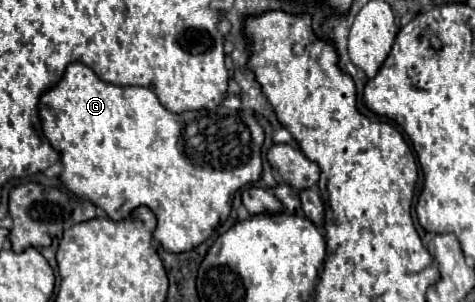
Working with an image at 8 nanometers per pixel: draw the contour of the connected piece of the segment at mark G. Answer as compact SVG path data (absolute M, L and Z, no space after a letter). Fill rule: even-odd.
M72 63L72 65L68 65L66 73L58 81L58 85L54 85L50 91L46 91L46 95L42 95L42 99L40 99L40 119L42 119L42 129L44 129L46 139L52 143L54 149L58 149L62 153L62 163L64 163L64 171L60 175L62 183L72 193L90 199L98 209L102 209L114 221L128 219L132 215L132 211L136 211L138 207L148 207L156 215L156 219L158 219L158 225L156 225L156 231L154 231L154 239L166 251L170 251L170 253L190 251L190 249L198 247L200 243L204 243L210 235L214 235L216 229L218 229L218 225L228 219L234 195L242 187L256 183L260 179L260 175L262 175L264 129L262 129L262 125L256 121L256 117L250 111L232 111L232 109L220 105L214 111L172 113L166 107L162 107L162 103L158 101L158 97L154 95L154 91L150 91L148 87L120 87L120 85L106 83L90 67L86 67L84 63Z

